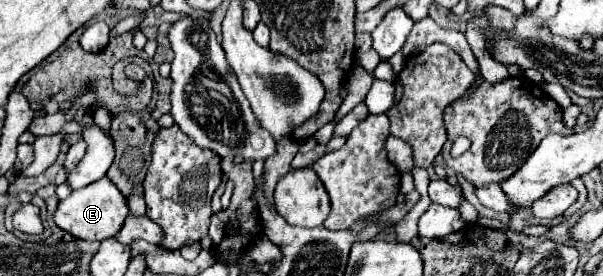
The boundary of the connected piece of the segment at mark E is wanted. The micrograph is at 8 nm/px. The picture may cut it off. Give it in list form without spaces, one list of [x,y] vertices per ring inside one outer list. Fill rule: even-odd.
[[[105,176],[81,190],[73,190],[69,198],[61,200],[55,222],[59,228],[67,230],[69,234],[81,238],[81,240],[105,240],[115,236],[121,230],[121,224],[125,222],[125,216],[129,214],[127,198],[119,192],[119,188]]]

